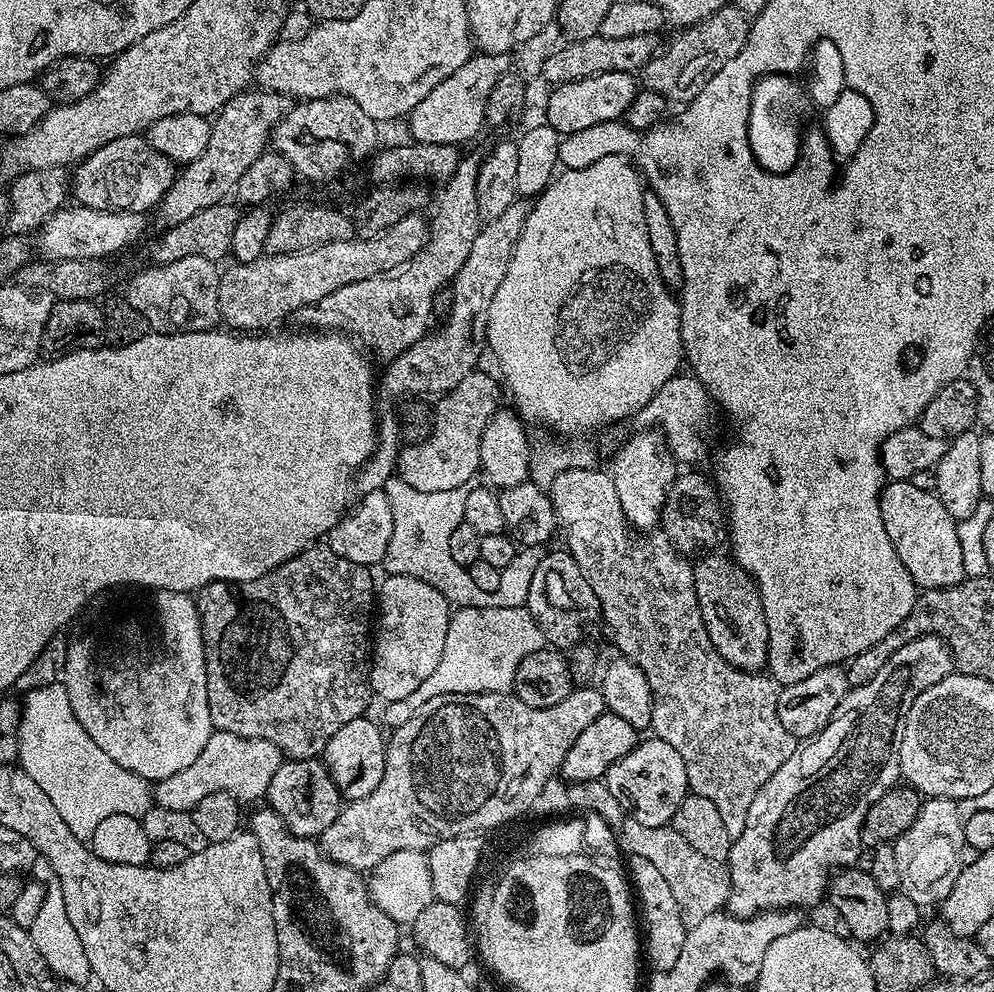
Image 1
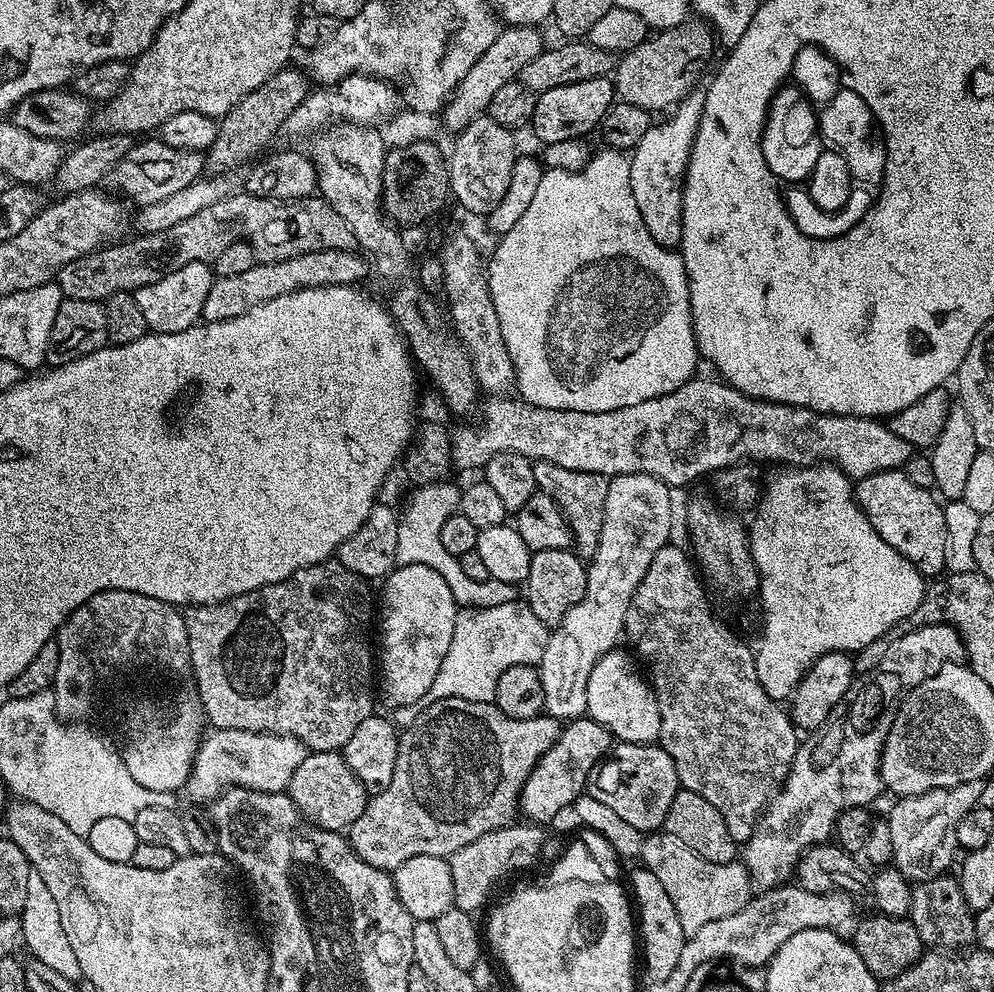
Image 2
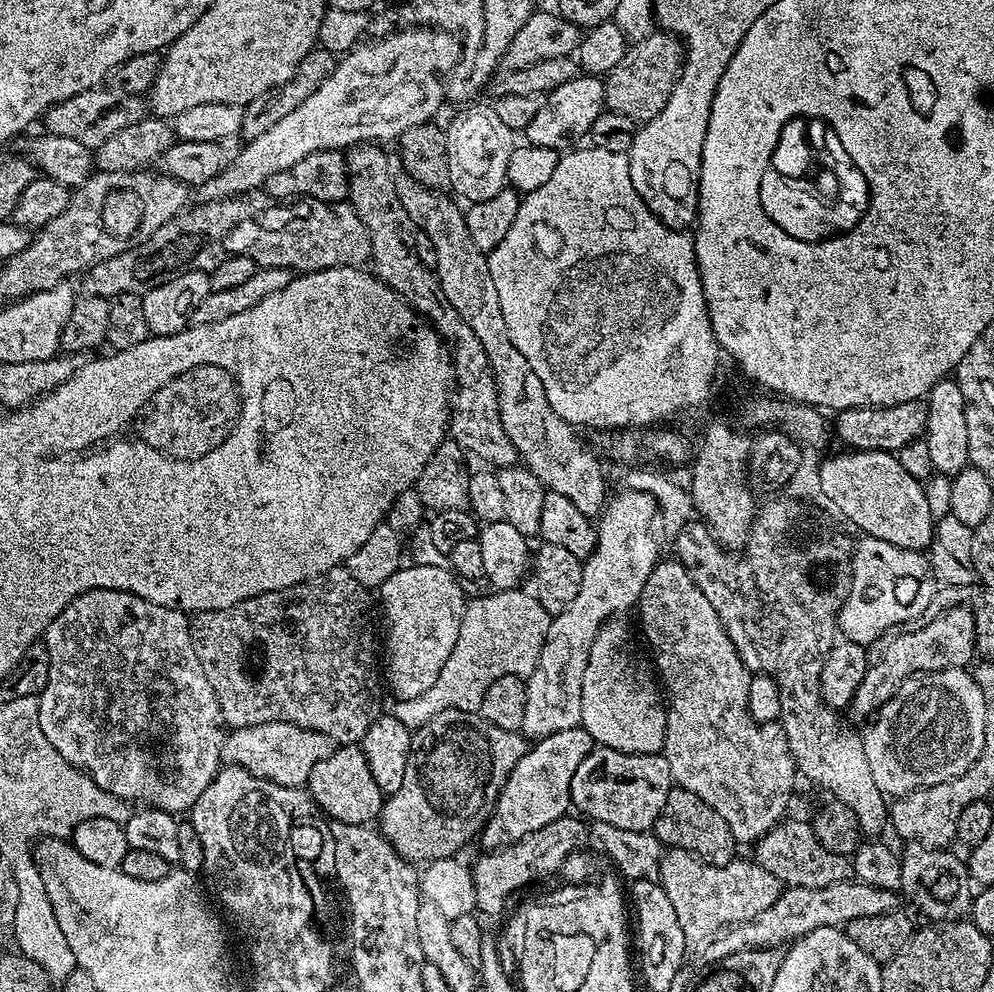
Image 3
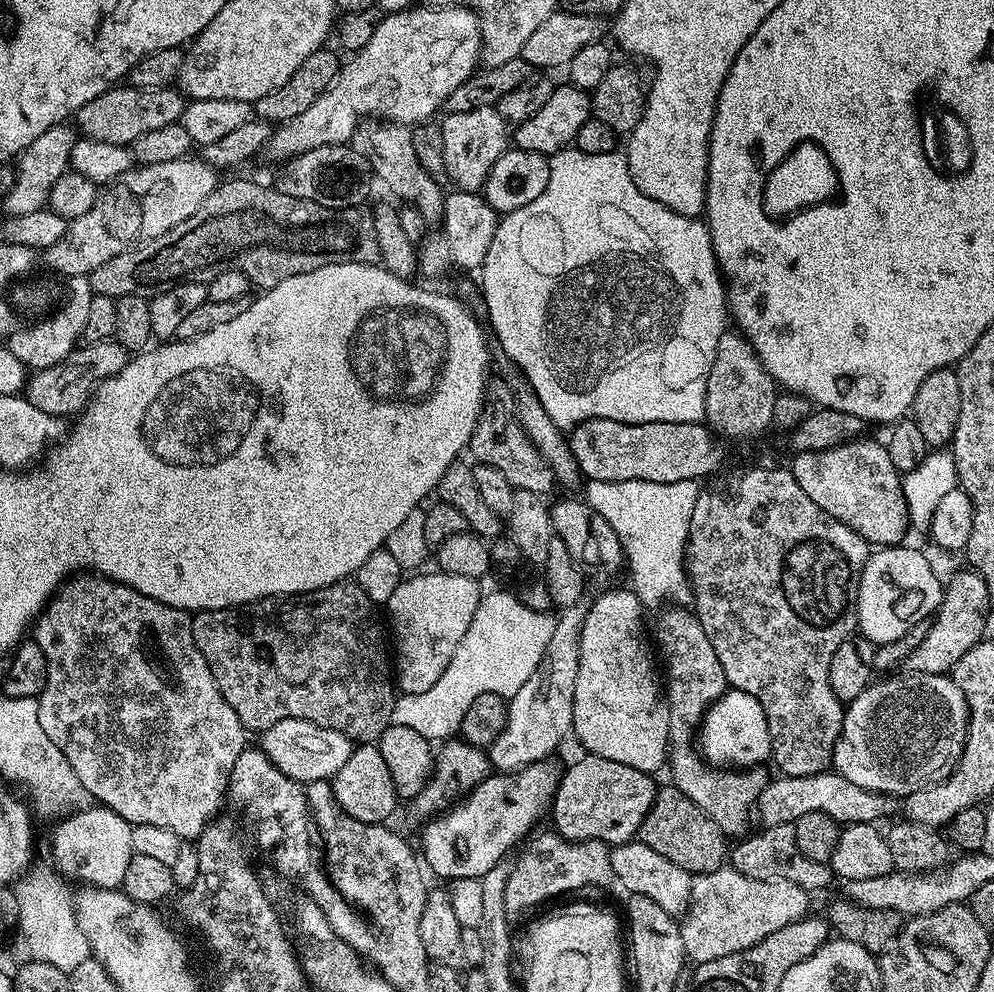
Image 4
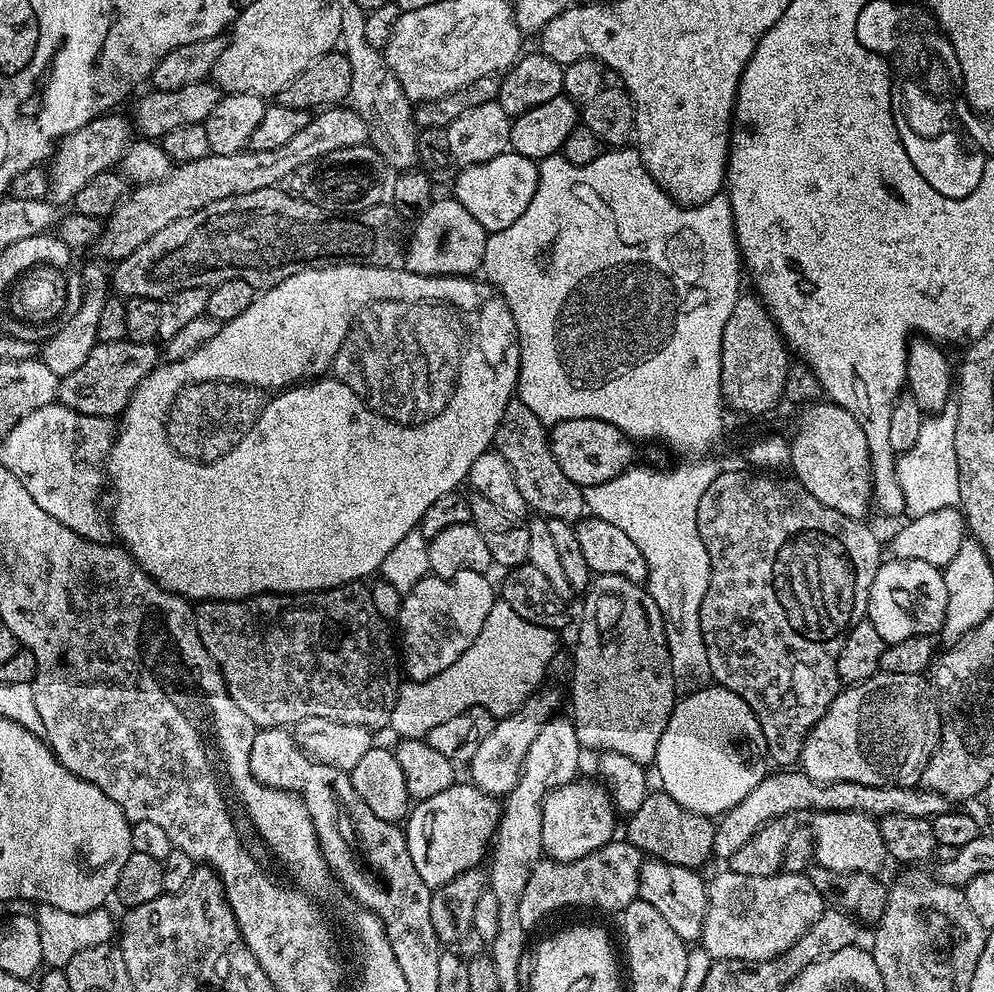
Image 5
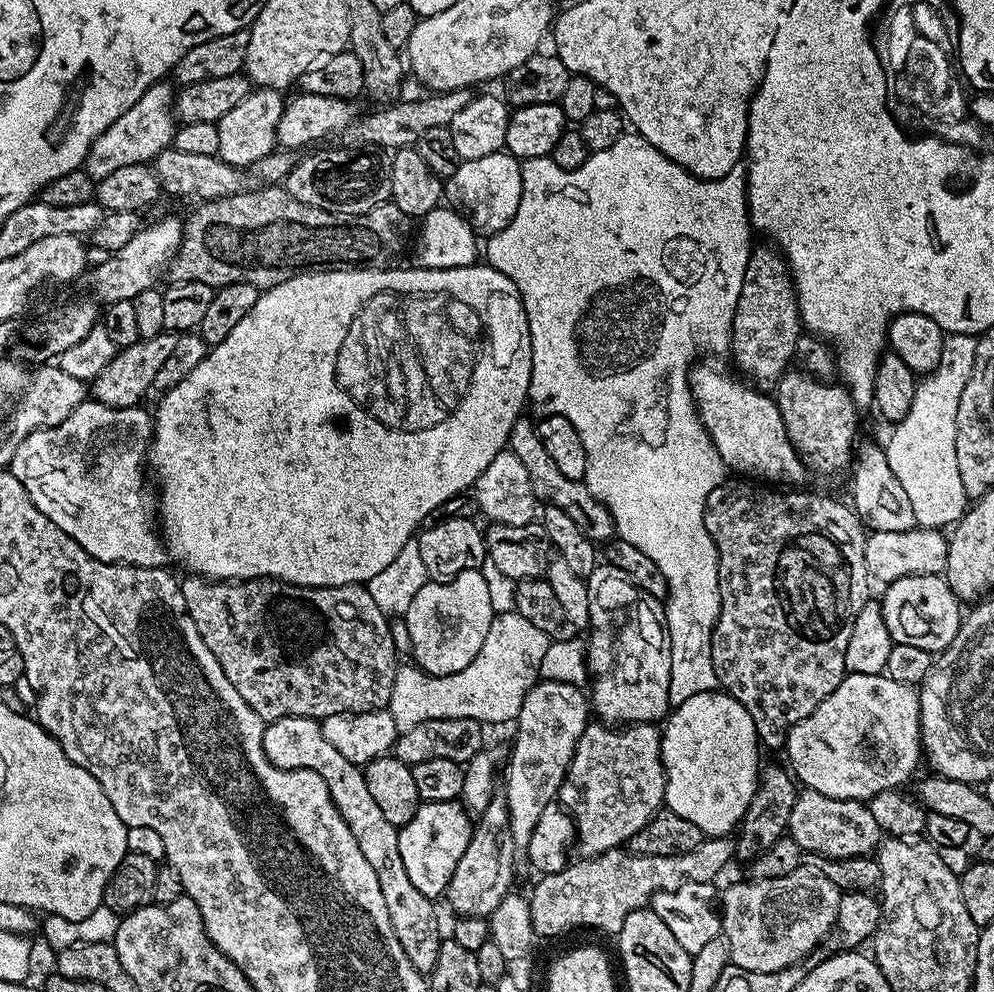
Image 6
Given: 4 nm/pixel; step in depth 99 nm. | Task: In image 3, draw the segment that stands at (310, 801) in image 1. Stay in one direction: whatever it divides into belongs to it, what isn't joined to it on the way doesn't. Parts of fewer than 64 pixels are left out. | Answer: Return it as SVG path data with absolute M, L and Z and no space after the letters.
M356 744L336 746L322 762L310 770L306 791L325 817L340 820L344 824L367 825L381 815L382 793L370 774L370 766L364 757L363 747Z

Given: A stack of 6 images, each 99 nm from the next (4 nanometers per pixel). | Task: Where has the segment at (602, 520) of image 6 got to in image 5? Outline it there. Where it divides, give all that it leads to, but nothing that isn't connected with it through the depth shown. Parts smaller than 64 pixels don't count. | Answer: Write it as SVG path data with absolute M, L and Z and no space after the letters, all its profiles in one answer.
M513 398L500 419L494 451L510 462L510 470L514 470L514 482L518 482L518 491L537 517L569 522L582 520L586 515L584 489L570 482L570 478L562 474L558 462L554 462L554 454L550 454L548 445L548 433L549 429L540 421L538 414L529 410L526 402Z

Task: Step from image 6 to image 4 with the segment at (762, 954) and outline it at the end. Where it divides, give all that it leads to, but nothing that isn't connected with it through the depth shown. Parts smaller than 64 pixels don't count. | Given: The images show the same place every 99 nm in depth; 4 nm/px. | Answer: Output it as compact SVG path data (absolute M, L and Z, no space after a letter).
M731 866L697 875L688 895L688 910L679 921L685 957L696 964L705 964L714 962L714 958L726 958L726 954L750 950L750 946L770 938L770 934L782 930L782 926L790 926L790 922L798 922L809 915L808 900L808 891L794 882L746 878L746 874L738 874Z

